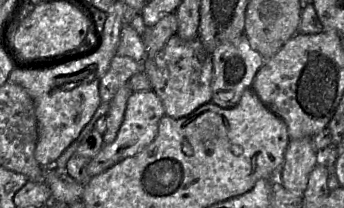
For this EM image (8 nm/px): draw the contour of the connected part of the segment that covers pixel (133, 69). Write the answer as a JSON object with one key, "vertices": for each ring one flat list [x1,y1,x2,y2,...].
{"vertices":[[115,55,109,68,99,83,99,96,102,103,109,103,117,91,136,73,142,71,142,63,130,57]]}

